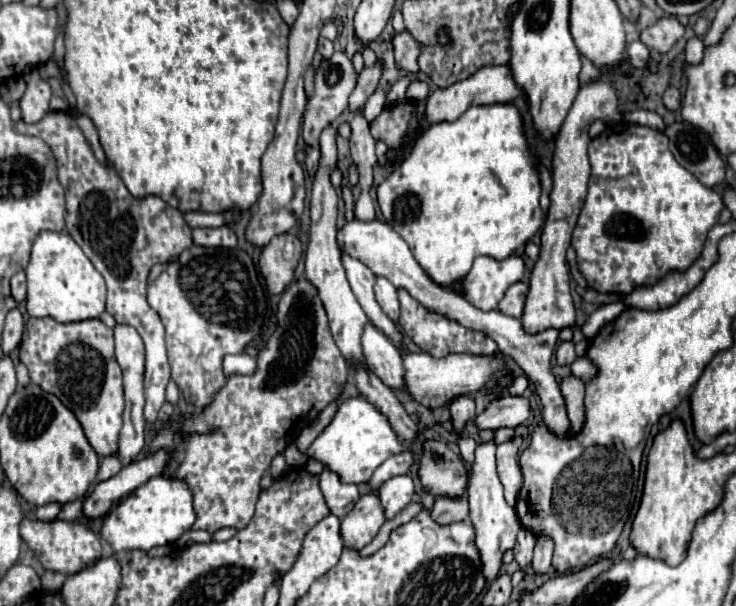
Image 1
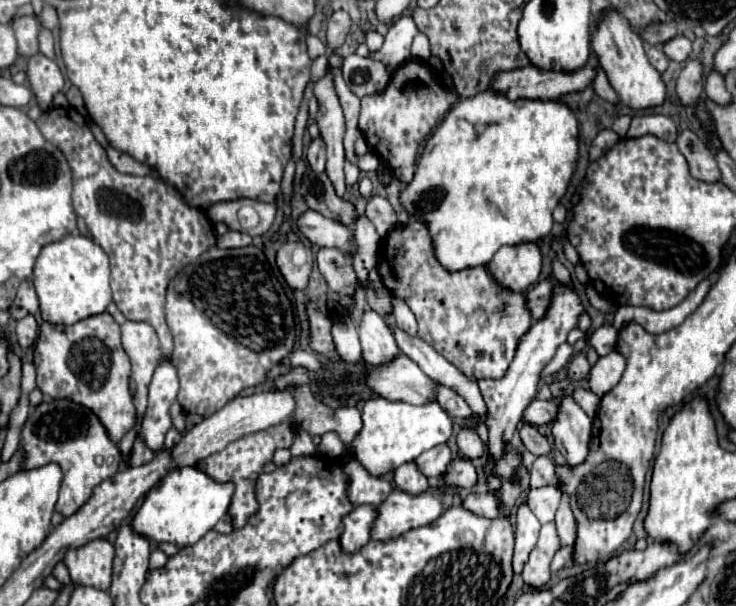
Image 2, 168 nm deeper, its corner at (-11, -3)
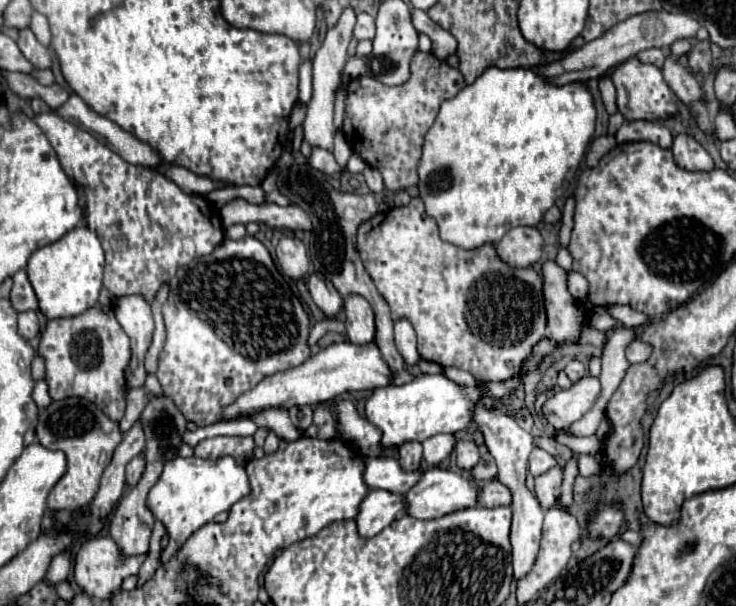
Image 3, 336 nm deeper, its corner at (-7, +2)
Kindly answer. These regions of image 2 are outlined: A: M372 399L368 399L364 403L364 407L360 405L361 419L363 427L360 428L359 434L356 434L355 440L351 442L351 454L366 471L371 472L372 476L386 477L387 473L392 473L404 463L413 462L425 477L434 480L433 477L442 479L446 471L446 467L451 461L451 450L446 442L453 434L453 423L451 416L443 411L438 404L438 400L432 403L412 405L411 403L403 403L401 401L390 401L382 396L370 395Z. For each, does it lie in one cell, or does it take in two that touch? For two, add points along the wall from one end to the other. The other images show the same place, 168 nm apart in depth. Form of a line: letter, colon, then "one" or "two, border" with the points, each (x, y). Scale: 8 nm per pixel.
A: two, border (445, 444), (436, 444), (424, 450), (412, 461)

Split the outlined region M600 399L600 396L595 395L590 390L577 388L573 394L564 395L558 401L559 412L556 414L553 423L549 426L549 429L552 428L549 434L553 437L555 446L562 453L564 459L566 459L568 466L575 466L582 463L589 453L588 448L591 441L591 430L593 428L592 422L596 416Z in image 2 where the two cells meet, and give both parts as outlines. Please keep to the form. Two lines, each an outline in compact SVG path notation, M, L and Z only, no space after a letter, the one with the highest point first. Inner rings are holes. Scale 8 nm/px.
M577 388L573 392L572 397L576 400L576 403L582 407L582 410L585 411L585 414L588 415L588 417L594 418L596 416L599 401L601 399L600 396L595 395L590 390Z
M572 394L564 395L558 404L559 412L549 426L552 428L549 434L568 466L575 466L582 463L589 453L593 418L585 414Z

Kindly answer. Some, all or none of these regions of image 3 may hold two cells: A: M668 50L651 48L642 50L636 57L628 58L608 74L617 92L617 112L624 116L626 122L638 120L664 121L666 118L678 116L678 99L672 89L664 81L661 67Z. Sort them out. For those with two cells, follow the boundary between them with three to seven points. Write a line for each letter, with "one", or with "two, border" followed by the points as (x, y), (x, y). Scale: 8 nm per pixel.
A: two, border (635, 57), (642, 62), (653, 63), (660, 68)

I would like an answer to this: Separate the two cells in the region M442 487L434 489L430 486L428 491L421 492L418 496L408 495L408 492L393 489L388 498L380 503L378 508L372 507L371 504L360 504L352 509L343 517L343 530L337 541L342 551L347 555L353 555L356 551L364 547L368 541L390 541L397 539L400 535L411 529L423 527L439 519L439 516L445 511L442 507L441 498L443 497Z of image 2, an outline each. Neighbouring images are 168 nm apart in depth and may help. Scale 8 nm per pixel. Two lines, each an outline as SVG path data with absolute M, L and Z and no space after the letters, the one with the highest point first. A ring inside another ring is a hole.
M442 487L428 491L418 496L408 495L408 492L393 489L388 498L377 508L375 522L371 526L371 540L390 541L411 529L423 527L439 519L445 511L442 507Z
M360 504L343 517L342 535L337 541L344 553L353 555L371 540L371 526L377 513L371 504Z

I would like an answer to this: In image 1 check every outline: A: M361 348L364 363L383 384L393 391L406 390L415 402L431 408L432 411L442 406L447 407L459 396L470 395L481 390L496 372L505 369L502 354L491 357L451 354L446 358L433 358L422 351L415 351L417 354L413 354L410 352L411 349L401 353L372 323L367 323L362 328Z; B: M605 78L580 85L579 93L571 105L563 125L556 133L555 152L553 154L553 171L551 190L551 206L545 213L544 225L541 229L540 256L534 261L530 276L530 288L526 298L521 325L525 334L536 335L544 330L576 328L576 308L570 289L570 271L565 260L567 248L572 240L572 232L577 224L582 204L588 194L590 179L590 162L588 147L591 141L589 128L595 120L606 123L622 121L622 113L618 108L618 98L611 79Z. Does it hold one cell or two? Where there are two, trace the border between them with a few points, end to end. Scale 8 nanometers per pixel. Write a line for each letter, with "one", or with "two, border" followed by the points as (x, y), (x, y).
A: two, border (403, 353), (401, 355), (401, 367), (403, 369), (402, 379), (405, 389)
B: one

